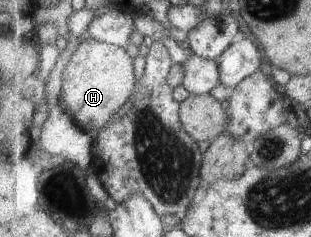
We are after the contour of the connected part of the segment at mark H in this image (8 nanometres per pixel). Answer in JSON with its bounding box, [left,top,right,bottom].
[62,38,136,134]

